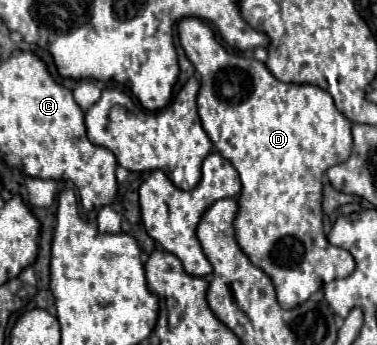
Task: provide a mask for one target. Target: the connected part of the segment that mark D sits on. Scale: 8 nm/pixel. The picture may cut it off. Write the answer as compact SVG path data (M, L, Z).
M182 18L178 22L178 38L188 60L200 74L198 114L202 126L218 152L230 160L240 174L242 190L234 220L236 242L250 262L272 278L278 304L282 308L296 308L306 302L310 294L320 290L322 284L346 278L354 270L352 254L344 248L332 246L326 240L324 230L320 236L322 176L330 166L340 164L350 156L352 124L336 110L334 100L326 90L312 84L284 84L270 74L266 64L226 52L226 48L216 40L212 28L198 18Z

